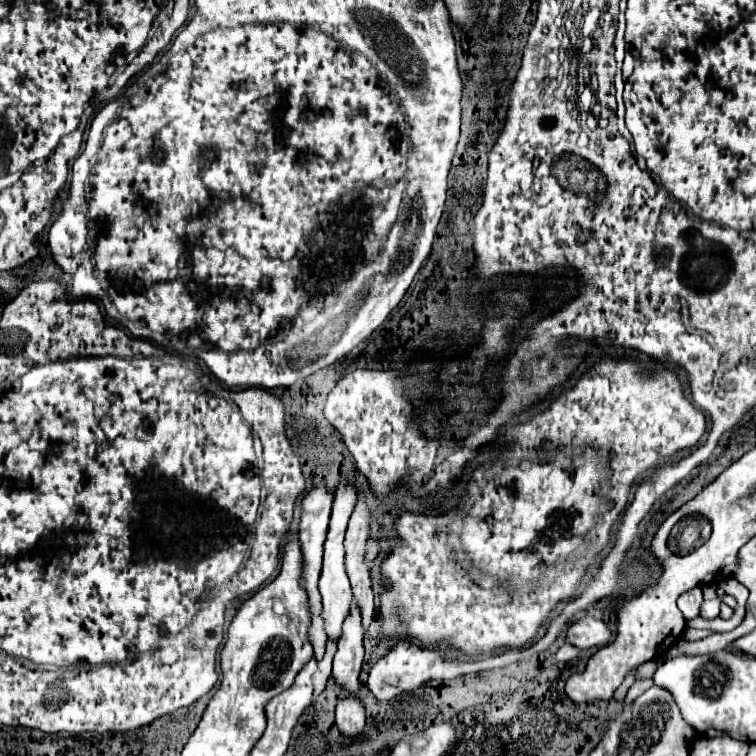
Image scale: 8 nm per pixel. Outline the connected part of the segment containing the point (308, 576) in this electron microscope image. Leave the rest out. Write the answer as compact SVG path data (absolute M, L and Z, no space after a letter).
M318 482L310 492L304 494L302 498L302 520L300 520L300 544L302 544L302 554L304 554L304 578L302 584L308 592L310 598L310 612L312 612L312 626L310 626L310 642L314 646L314 656L316 660L322 660L324 650L326 650L326 632L322 626L320 610L322 610L322 598L318 594L318 576L322 570L322 544L326 540L326 530L328 530L328 520L330 520L330 506L332 506L332 492L326 488L326 482Z

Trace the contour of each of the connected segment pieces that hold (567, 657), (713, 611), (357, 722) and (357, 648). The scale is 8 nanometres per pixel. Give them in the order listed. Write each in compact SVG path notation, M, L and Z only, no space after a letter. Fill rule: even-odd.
M564 644L564 646L556 652L556 660L558 660L558 662L570 662L570 660L574 660L578 654L580 654L580 650L578 650L576 646Z
M720 598L704 600L704 604L702 604L702 608L700 608L700 616L702 616L702 618L716 618L718 612L720 612L720 604L722 604Z
M342 698L336 706L336 726L342 734L346 736L358 736L364 728L364 720L366 720L366 710L364 704L354 698Z
M352 602L350 614L342 626L342 636L338 638L338 652L334 656L334 670L332 678L342 684L350 694L356 694L360 688L360 668L364 658L364 626L362 626L362 614L358 610L358 604Z

